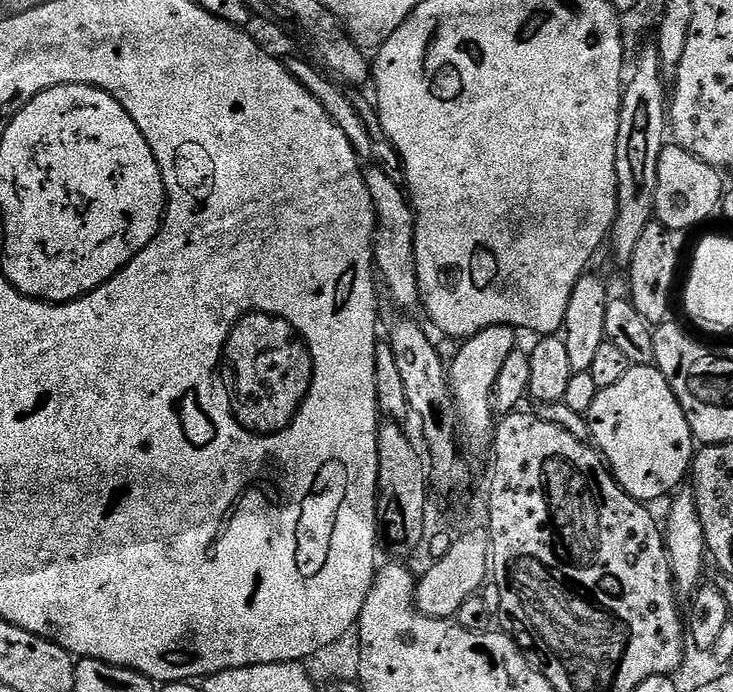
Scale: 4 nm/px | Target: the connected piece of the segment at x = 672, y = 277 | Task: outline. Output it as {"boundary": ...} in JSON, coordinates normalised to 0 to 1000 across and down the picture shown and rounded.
{"boundary":[[[898,321],[884,324],[881,332],[876,332],[876,344],[870,344],[870,355],[865,355],[862,380],[855,383],[857,405],[862,409],[862,441],[891,471],[899,471],[913,461],[911,438],[917,434],[917,409],[922,405],[922,386],[928,382],[933,345],[935,337],[925,332],[914,332]]]}

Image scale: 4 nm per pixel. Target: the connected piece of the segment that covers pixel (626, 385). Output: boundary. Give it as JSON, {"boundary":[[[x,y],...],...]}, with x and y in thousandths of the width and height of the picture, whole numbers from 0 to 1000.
{"boundary":[[[889,526],[866,527],[842,555],[819,562],[819,568],[810,575],[810,587],[805,587],[805,592],[799,600],[802,603],[802,614],[805,616],[805,627],[808,629],[806,640],[816,649],[835,686],[839,688],[842,697],[844,697],[846,705],[854,714],[859,714],[866,723],[874,725],[891,725],[889,723],[900,723],[905,717],[907,717],[907,720],[915,718],[918,712],[932,701],[928,699],[932,694],[935,698],[947,663],[947,646],[944,647],[944,642],[947,643],[947,632],[941,621],[941,610],[936,610],[936,598],[930,592],[930,587],[925,581],[920,564],[913,558],[911,548],[900,538],[899,532]]]}

